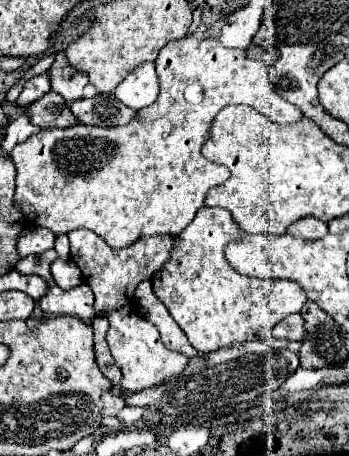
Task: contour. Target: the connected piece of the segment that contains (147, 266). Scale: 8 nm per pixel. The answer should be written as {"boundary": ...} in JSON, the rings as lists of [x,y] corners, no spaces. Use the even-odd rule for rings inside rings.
{"boundary":[[[88,229],[70,231],[68,237],[70,237],[70,257],[80,267],[84,281],[94,291],[96,315],[104,315],[110,309],[128,305],[134,297],[136,285],[144,279],[150,279],[170,259],[170,251],[174,247],[174,237],[170,235],[152,235],[146,239],[138,239],[138,243],[122,249],[108,247],[94,231]]]}

